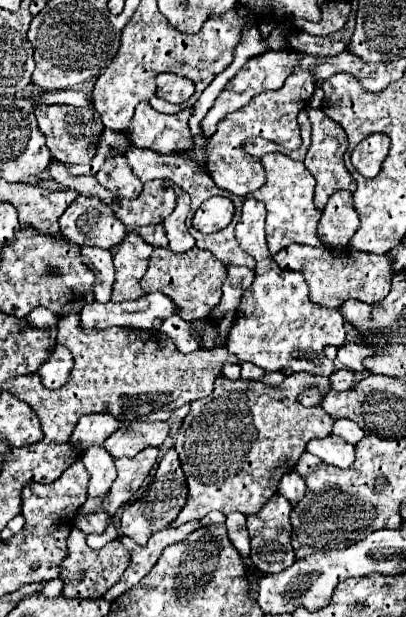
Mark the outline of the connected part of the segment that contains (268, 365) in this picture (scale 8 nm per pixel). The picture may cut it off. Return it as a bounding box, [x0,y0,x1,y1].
[226,198,346,377]

